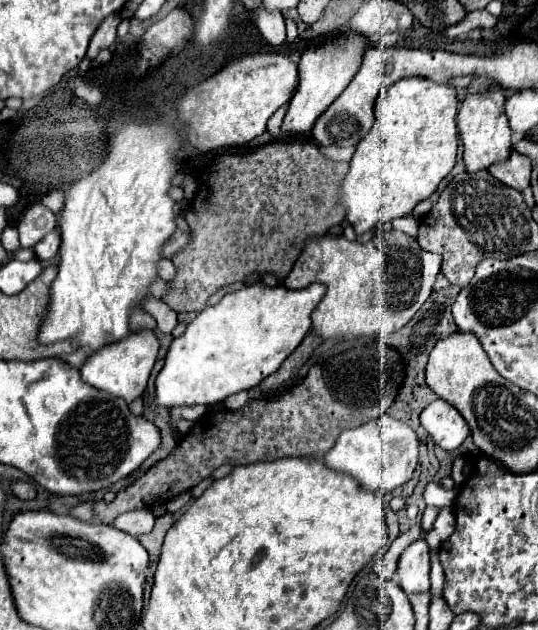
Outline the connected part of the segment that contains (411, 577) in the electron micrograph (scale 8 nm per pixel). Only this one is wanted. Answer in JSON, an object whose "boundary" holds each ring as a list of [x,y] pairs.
{"boundary":[[[424,537],[412,541],[398,559],[396,581],[406,593],[430,589],[430,547]]]}

